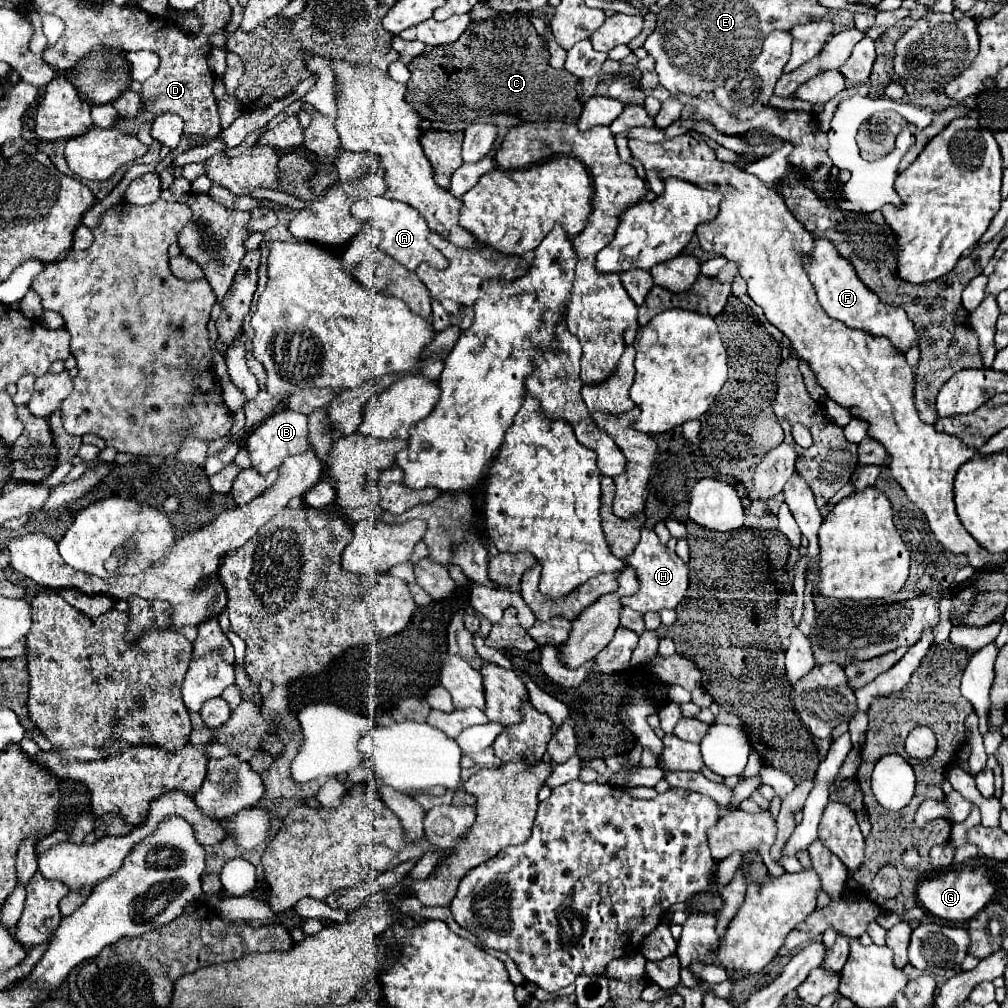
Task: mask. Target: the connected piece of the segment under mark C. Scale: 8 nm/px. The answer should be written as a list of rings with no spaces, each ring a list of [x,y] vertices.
[[[491,16],[491,18],[487,18],[487,20],[471,22],[469,28],[461,34],[461,38],[459,38],[457,42],[447,44],[447,46],[433,48],[431,52],[413,58],[413,60],[407,64],[407,68],[411,70],[411,78],[409,78],[409,82],[407,82],[405,100],[409,102],[409,106],[411,106],[421,118],[431,120],[431,122],[433,122],[433,120],[443,120],[443,122],[457,124],[457,118],[473,118],[473,120],[477,120],[477,118],[481,118],[481,116],[491,116],[491,114],[513,114],[513,116],[517,116],[517,118],[521,118],[521,120],[527,120],[527,122],[531,122],[531,120],[561,120],[561,122],[571,122],[571,124],[575,124],[577,118],[579,118],[579,114],[581,114],[581,108],[583,108],[583,104],[577,100],[577,90],[575,90],[579,78],[577,78],[575,74],[569,74],[567,70],[555,70],[555,68],[549,64],[549,50],[547,50],[545,38],[541,38],[541,36],[535,32],[535,28],[533,28],[533,24],[529,22],[527,16],[501,16],[501,18],[499,18],[499,16]]]

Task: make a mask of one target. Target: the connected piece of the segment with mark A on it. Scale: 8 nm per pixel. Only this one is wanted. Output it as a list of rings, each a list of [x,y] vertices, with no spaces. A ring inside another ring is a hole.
[[[383,196],[377,198],[363,198],[359,202],[355,202],[351,206],[351,214],[359,220],[363,220],[367,226],[379,228],[381,230],[381,250],[391,256],[395,262],[403,264],[409,272],[413,272],[421,262],[427,262],[433,268],[445,268],[449,262],[443,258],[443,254],[429,244],[427,236],[429,236],[429,226],[427,222],[417,214],[417,210],[411,210],[411,206],[405,206],[403,202],[397,200],[389,200]],[[385,222],[385,226],[383,226]]]

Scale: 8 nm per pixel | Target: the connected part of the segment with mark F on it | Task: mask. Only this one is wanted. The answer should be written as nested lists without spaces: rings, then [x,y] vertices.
[[[815,238],[815,250],[811,258],[805,256],[805,268],[809,272],[811,284],[815,286],[819,304],[823,310],[835,318],[841,320],[847,328],[867,332],[869,336],[885,336],[889,338],[891,346],[895,346],[901,354],[905,354],[911,346],[917,344],[917,330],[913,322],[907,318],[905,310],[901,306],[885,304],[879,300],[875,292],[871,292],[859,278],[853,268],[853,264],[845,258],[841,258],[835,250],[835,246],[829,240],[819,240]]]

